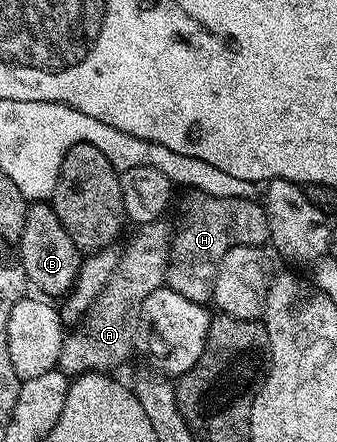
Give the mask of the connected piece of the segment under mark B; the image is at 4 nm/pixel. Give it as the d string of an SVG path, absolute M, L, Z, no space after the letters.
M45 201L27 204L24 235L20 235L16 243L16 252L18 258L22 260L27 282L33 288L35 285L39 289L37 290L39 294L50 299L65 298L74 288L74 280L78 278L78 268L84 260L76 243L72 243L71 237L68 236L68 231L64 231L64 223L60 223L53 204Z

